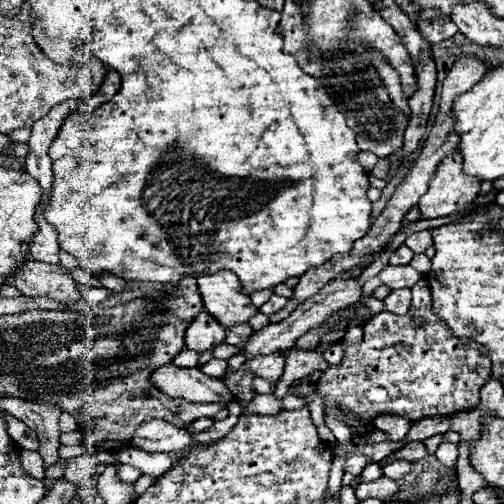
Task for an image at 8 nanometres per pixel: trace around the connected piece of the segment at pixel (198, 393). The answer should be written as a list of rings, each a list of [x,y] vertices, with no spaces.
[[[172,362],[154,370],[150,376],[154,388],[166,396],[178,396],[190,402],[222,402],[228,404],[234,396],[226,384],[206,376],[200,368],[178,368]]]

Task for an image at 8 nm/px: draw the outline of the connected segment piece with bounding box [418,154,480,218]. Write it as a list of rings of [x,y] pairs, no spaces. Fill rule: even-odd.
[[[452,154],[440,164],[428,192],[420,198],[418,208],[422,218],[442,218],[470,206],[480,192],[480,180],[464,176],[460,156]]]

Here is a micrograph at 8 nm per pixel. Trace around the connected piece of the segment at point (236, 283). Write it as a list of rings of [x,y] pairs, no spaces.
[[[232,270],[200,274],[198,288],[204,300],[204,308],[224,328],[230,328],[238,322],[248,322],[248,318],[258,312],[258,308],[250,304],[250,298],[240,292],[240,280]]]

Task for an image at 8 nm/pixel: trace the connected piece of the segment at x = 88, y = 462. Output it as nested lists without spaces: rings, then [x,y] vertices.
[[[84,454],[84,456],[78,456],[78,458],[60,458],[58,464],[62,464],[64,468],[64,476],[74,482],[74,484],[80,484],[82,480],[90,478],[94,472],[96,472],[96,466],[98,466],[98,460],[90,454]]]

